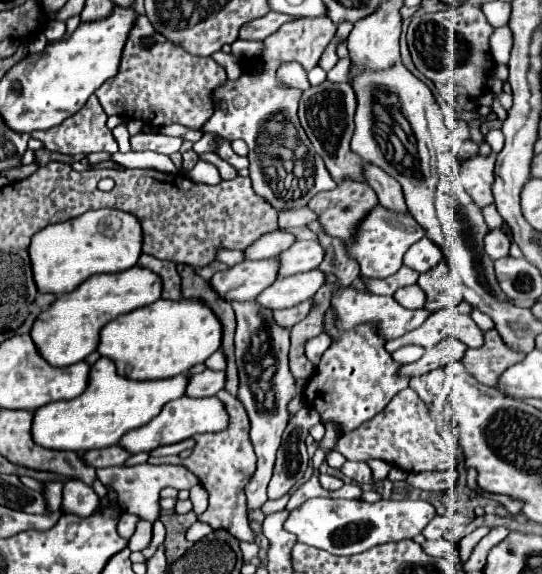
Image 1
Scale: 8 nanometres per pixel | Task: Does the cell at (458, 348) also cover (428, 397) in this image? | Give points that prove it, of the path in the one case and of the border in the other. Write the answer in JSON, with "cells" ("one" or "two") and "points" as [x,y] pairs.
{"cells":"two","points":[[410,378],[418,377],[419,375],[428,373],[430,370],[433,371],[433,369],[443,367]]}

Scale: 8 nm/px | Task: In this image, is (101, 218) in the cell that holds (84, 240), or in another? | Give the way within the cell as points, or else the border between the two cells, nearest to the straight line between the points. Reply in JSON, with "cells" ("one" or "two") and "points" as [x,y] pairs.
{"cells":"one","points":[[89,227]]}

